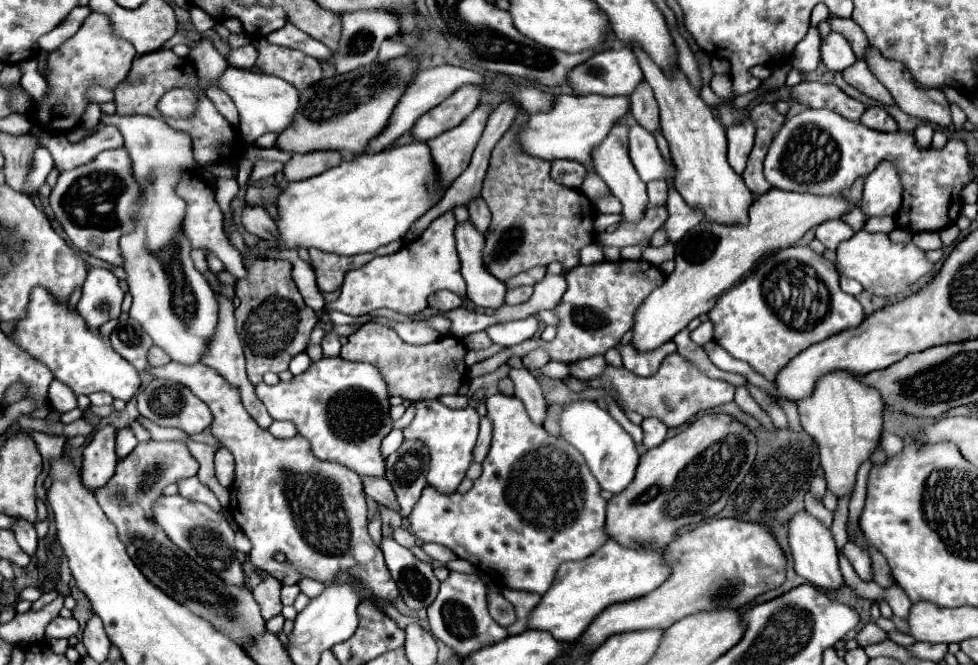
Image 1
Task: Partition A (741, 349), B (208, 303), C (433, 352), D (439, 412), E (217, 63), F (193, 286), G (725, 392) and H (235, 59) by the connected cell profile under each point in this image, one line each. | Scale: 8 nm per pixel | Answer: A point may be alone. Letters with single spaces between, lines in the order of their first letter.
A
B F
C
D
E
G
H

